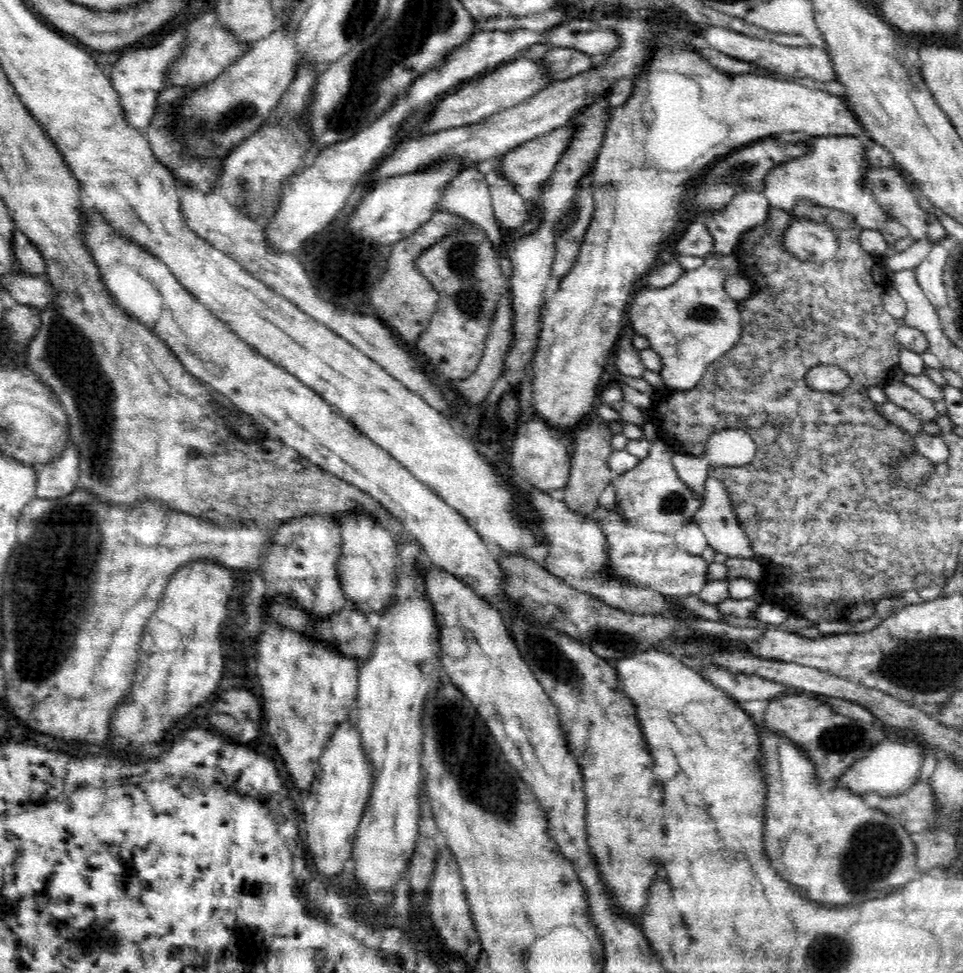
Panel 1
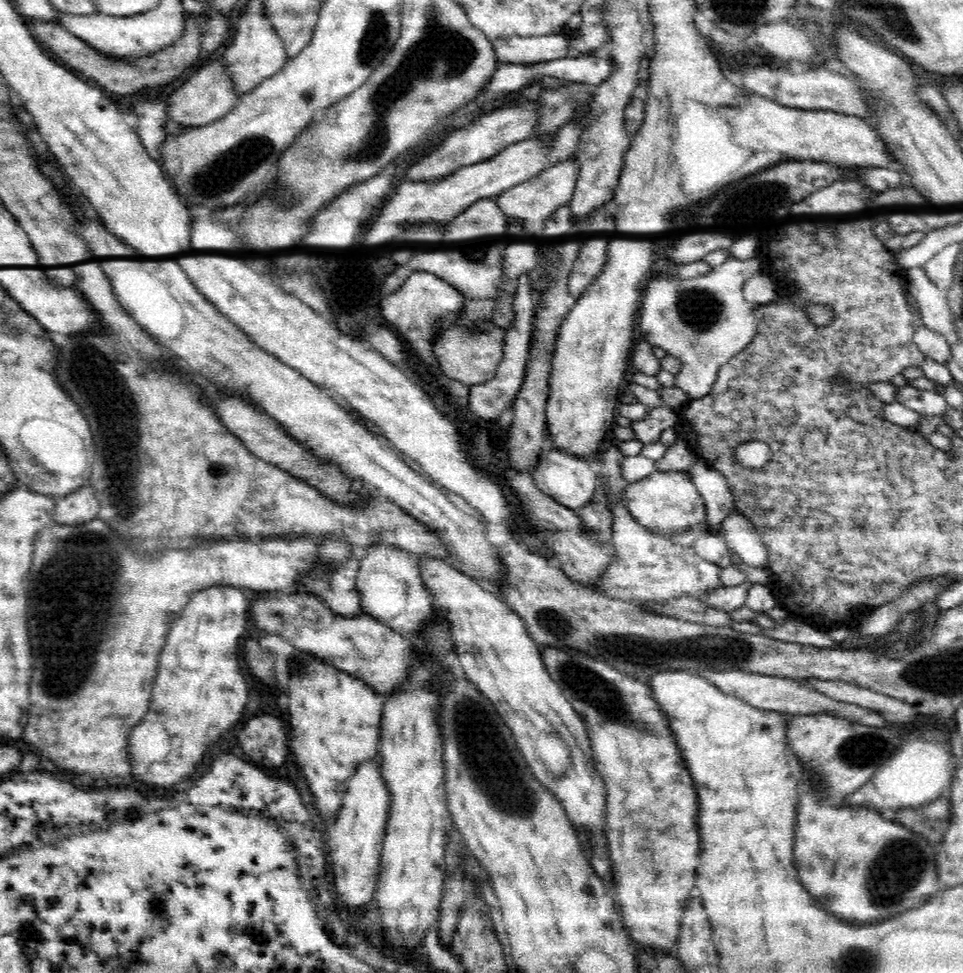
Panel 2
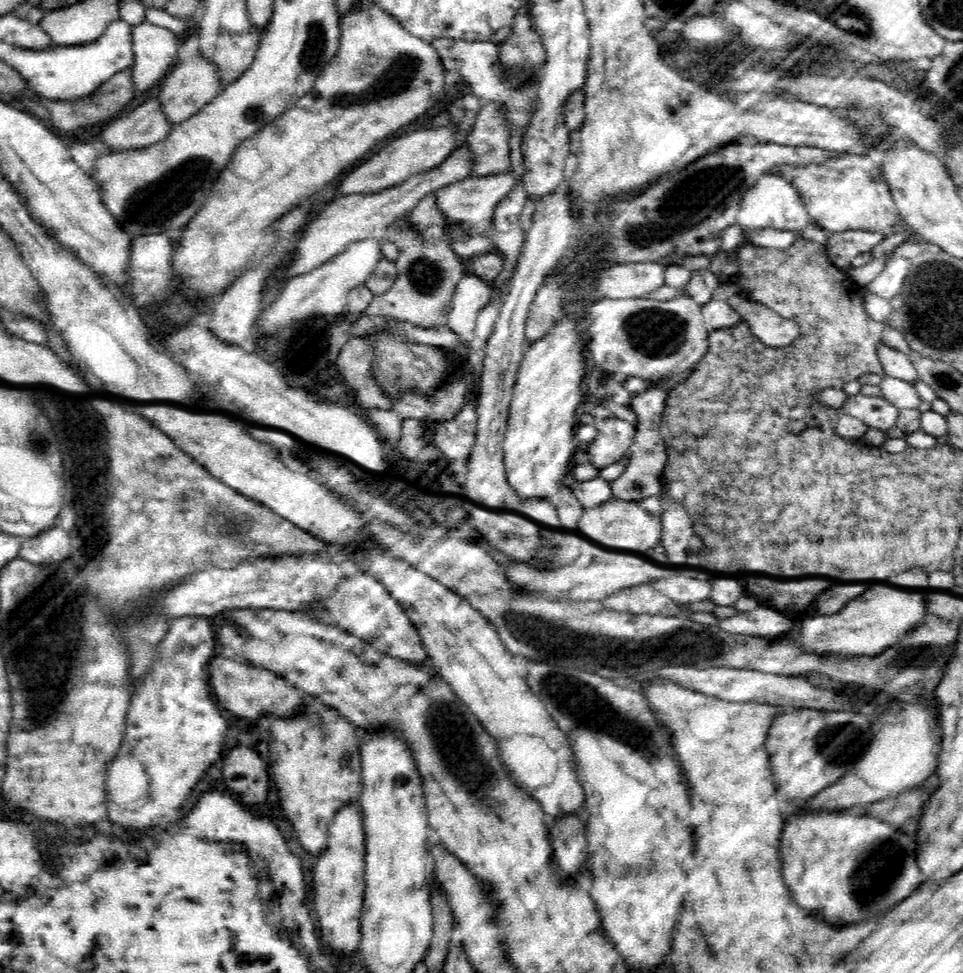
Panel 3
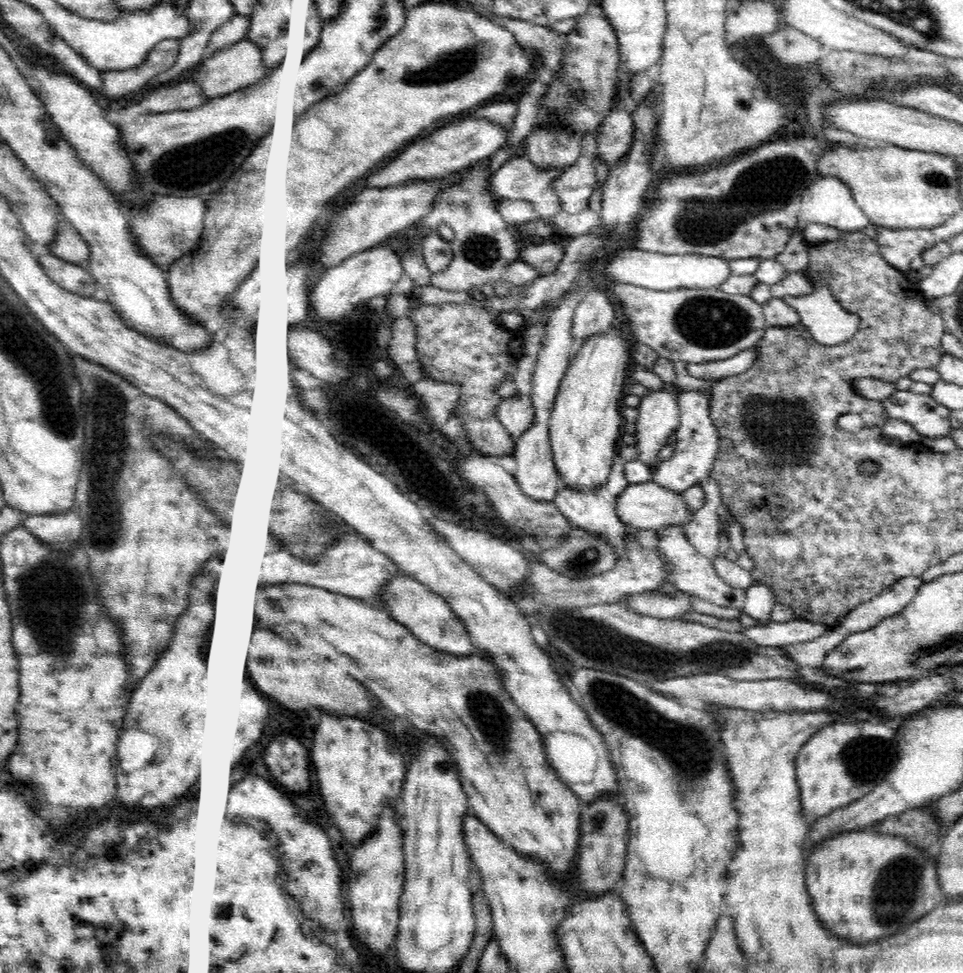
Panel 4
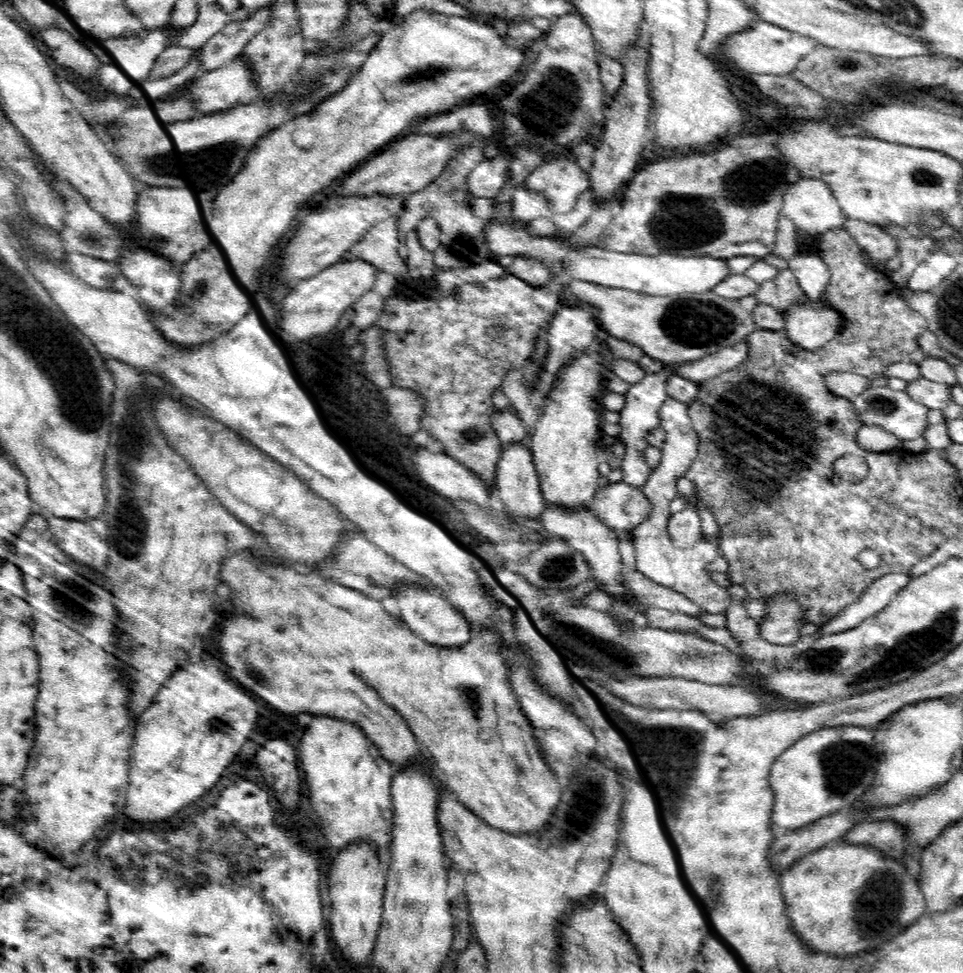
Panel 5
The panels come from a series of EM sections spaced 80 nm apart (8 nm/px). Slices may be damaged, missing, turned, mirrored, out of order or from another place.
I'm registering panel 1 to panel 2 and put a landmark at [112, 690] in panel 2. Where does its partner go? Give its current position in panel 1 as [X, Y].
[88, 670]

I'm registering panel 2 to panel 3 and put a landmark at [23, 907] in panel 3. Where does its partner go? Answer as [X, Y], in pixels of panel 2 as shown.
[38, 868]

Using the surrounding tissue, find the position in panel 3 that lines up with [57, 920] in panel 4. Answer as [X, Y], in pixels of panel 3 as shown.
[47, 955]

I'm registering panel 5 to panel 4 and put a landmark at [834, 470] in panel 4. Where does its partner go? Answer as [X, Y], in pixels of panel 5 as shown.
[816, 471]

